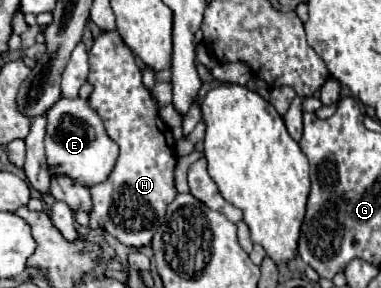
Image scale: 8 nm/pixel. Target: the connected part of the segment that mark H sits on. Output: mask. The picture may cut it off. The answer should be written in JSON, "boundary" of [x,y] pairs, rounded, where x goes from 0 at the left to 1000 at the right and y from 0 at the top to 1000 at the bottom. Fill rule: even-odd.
{"boundary":[[[265,104],[234,174],[234,271],[244,299],[234,368],[270,410],[276,458],[312,500],[312,549],[297,597],[265,639],[234,646],[244,722],[234,729],[234,792],[270,792],[312,840],[370,861],[396,847],[412,785],[433,757],[438,715],[459,694],[459,479],[423,417],[417,368],[370,278],[370,243],[349,174],[307,104]]]}

